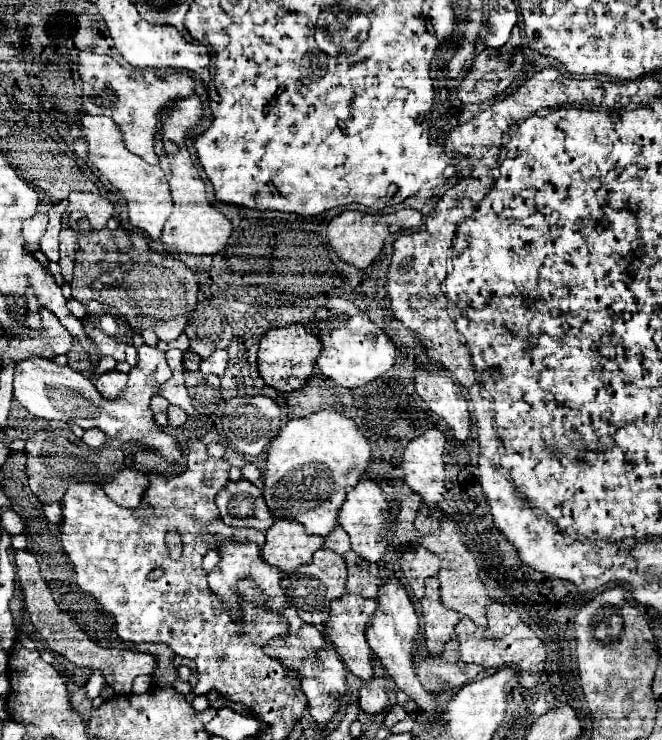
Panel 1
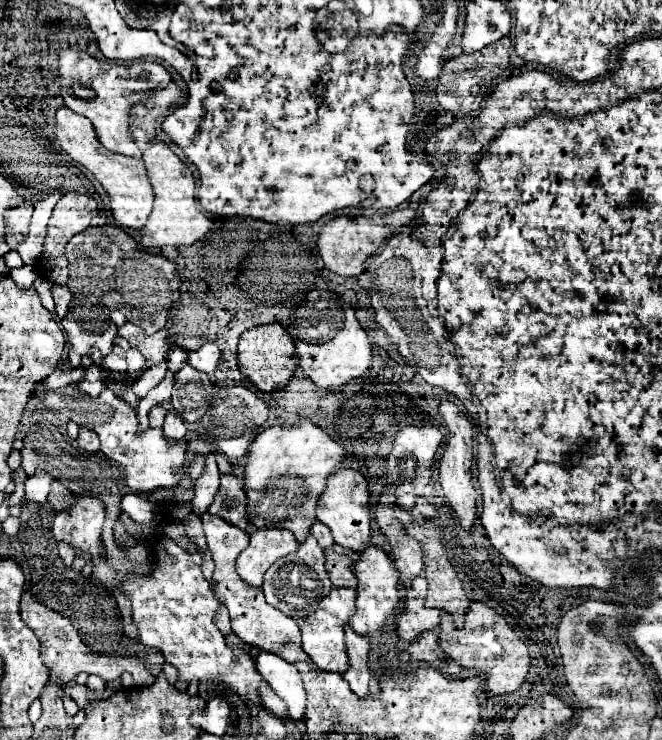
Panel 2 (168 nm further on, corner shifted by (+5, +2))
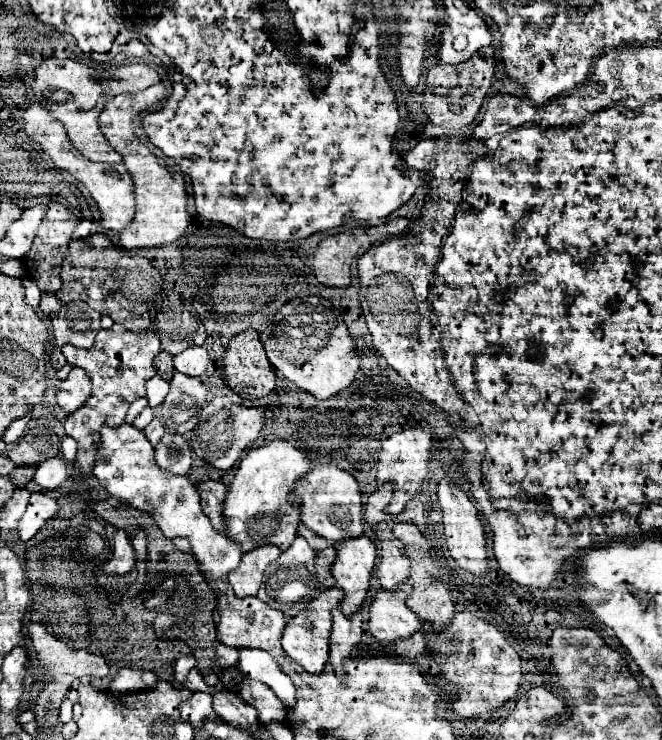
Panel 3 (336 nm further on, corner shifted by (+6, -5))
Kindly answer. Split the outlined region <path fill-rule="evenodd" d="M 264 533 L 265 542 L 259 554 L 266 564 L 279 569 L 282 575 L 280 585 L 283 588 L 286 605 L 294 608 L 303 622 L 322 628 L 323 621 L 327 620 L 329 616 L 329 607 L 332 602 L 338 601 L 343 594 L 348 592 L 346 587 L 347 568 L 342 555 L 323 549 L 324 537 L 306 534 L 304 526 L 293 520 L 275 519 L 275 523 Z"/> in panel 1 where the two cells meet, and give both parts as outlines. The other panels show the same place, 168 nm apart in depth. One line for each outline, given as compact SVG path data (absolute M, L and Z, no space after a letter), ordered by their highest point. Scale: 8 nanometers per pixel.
M275 519L275 523L264 533L265 542L259 554L266 564L279 569L281 574L311 563L314 552L322 548L324 541L324 537L306 534L304 526L293 520Z
M317 550L312 556L312 562L302 564L298 569L282 573L281 588L283 588L286 605L291 606L303 622L322 628L324 620L329 616L329 607L333 601L346 594L347 568L342 555L332 550Z

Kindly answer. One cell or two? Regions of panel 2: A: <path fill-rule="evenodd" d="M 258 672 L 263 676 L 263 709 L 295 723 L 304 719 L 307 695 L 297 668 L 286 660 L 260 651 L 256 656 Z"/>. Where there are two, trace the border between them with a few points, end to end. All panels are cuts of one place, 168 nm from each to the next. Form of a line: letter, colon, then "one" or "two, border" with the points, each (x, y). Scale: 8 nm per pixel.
A: two, border (263, 681), (283, 701), (289, 719)

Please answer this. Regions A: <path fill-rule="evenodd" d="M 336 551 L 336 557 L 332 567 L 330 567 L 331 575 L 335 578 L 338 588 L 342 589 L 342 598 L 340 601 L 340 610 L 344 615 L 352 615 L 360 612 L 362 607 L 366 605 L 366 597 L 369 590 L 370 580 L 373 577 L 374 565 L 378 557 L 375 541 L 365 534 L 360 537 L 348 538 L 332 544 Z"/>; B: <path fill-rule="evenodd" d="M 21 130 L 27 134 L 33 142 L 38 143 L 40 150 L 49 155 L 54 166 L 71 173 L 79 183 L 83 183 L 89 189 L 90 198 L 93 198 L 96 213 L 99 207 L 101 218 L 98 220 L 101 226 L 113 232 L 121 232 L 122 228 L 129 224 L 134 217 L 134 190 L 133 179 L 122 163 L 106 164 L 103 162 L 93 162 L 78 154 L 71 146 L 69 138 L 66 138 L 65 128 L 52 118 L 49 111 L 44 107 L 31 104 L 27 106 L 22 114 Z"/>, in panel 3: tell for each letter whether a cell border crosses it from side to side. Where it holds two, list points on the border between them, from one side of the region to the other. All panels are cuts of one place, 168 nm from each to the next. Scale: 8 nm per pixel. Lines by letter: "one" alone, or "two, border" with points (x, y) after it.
A: one
B: one

